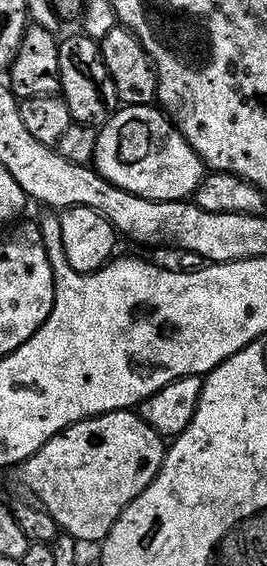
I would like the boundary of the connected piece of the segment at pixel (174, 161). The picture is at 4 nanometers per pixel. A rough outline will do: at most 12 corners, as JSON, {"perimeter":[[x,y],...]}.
{"perimeter":[[153,103],[98,138],[105,183],[141,200],[197,193],[203,161]]}

